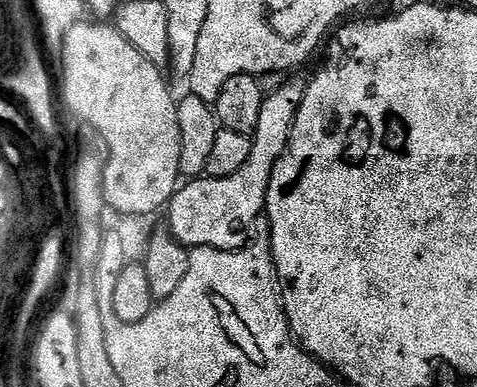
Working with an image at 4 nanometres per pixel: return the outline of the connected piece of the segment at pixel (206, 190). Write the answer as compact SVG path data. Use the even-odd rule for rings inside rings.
M286 81L279 89L265 94L260 107L256 131L250 137L252 151L236 175L223 177L200 176L187 180L170 199L164 216L170 220L168 231L180 244L190 249L208 247L220 251L245 249L251 244L250 228L263 216L272 171L288 147L290 128L294 125L296 111L306 94L307 82Z

